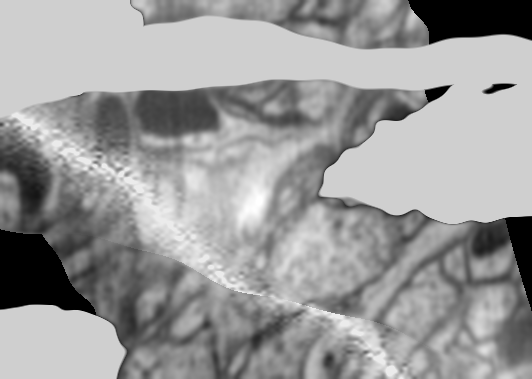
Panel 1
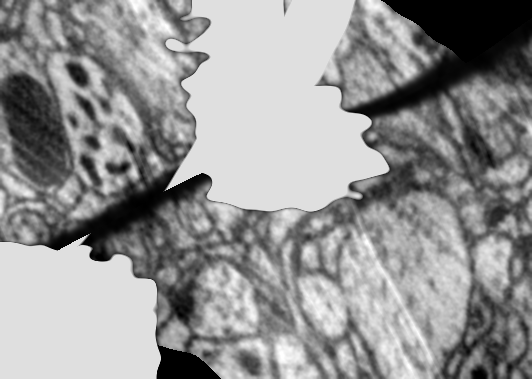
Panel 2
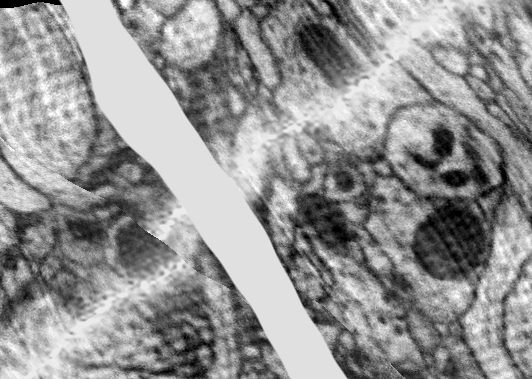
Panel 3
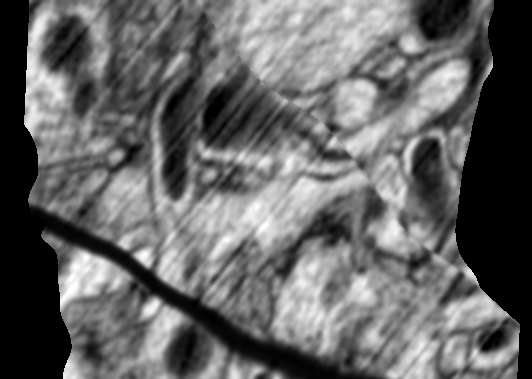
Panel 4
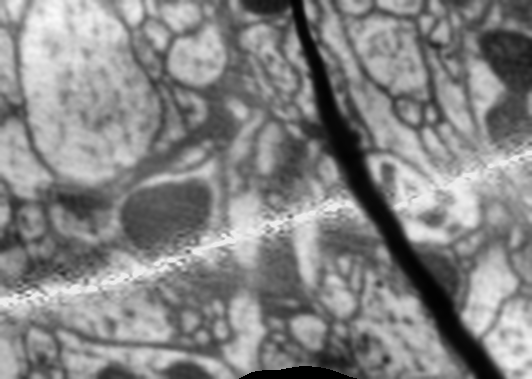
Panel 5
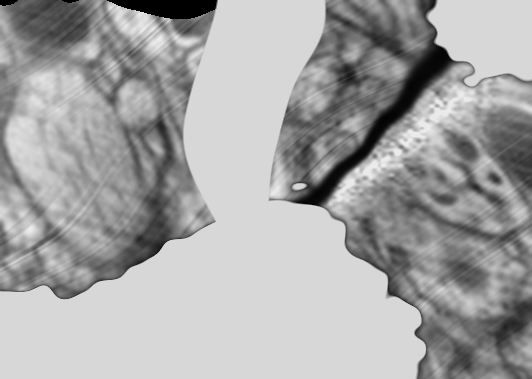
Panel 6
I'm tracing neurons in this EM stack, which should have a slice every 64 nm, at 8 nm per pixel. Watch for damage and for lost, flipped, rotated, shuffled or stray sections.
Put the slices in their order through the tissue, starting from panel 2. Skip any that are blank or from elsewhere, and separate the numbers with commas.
2, 6, 4, 1, 5, 3

